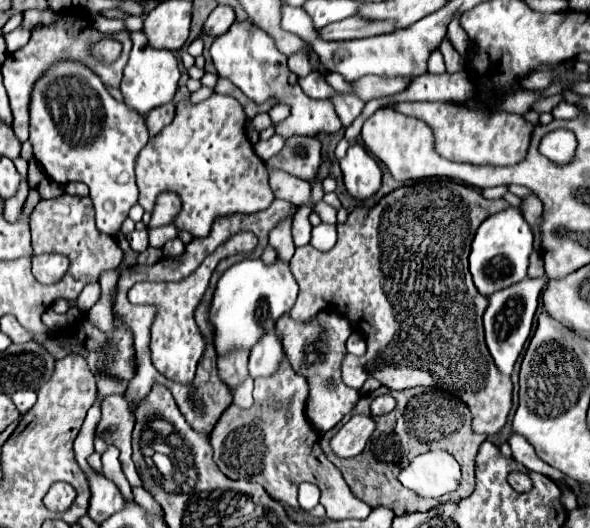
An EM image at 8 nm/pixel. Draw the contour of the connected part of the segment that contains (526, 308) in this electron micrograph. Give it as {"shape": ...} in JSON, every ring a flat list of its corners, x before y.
{"shape":[[525,278,517,284,511,284,509,288,503,288,501,292,495,292,489,296,489,306,483,314,485,324,485,342,487,348,503,374,511,374,515,360,519,358,529,334,531,334,531,322,539,304,539,294,543,286,547,284,547,278]]}

